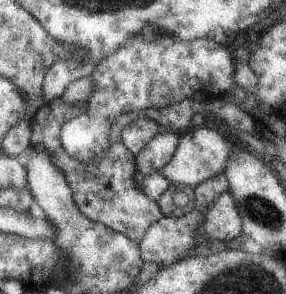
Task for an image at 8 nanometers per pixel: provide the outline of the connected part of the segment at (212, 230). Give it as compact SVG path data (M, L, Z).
M225 191L205 211L201 212L204 220L200 231L206 234L208 240L233 240L241 234L243 221L233 195Z

